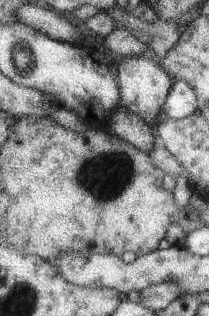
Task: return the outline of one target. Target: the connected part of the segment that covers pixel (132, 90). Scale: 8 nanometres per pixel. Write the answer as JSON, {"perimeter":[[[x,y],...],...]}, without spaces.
{"perimeter":[[[153,54],[124,57],[118,65],[117,77],[123,104],[129,108],[131,113],[139,115],[147,123],[159,121],[163,117],[163,105],[165,105],[171,87],[173,87],[176,79],[173,79],[167,73],[160,59],[157,59]]]}

